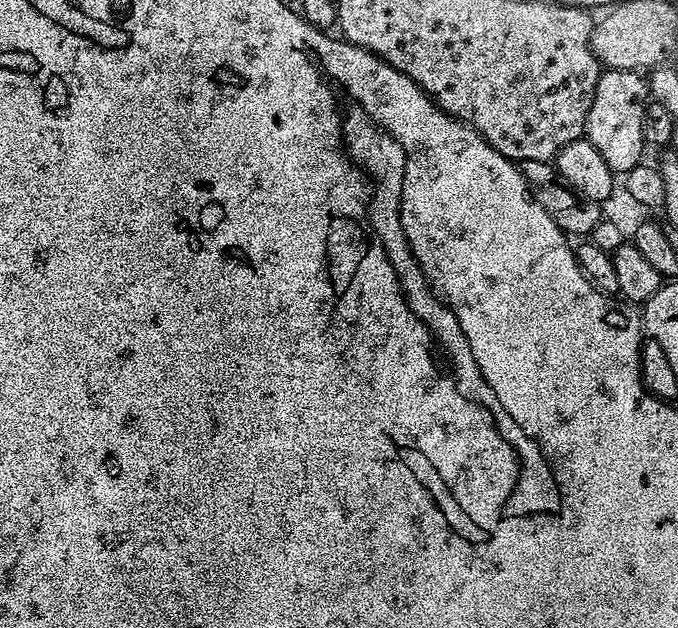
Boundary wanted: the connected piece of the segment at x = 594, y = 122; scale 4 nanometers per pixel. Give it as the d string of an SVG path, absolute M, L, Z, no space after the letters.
M617 68L601 71L594 102L590 106L586 138L603 154L613 173L627 174L645 159L644 119L648 116L648 104L650 105L648 82L639 71Z

